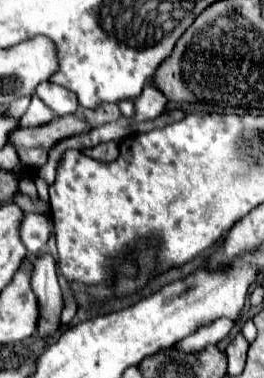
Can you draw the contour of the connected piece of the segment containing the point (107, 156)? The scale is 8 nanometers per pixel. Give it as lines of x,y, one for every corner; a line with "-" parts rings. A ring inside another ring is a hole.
115,141
111,143
101,143
97,147
91,147
91,149
83,149
85,155
93,157
93,159
99,159
99,161
113,161
117,155
119,155
119,145

